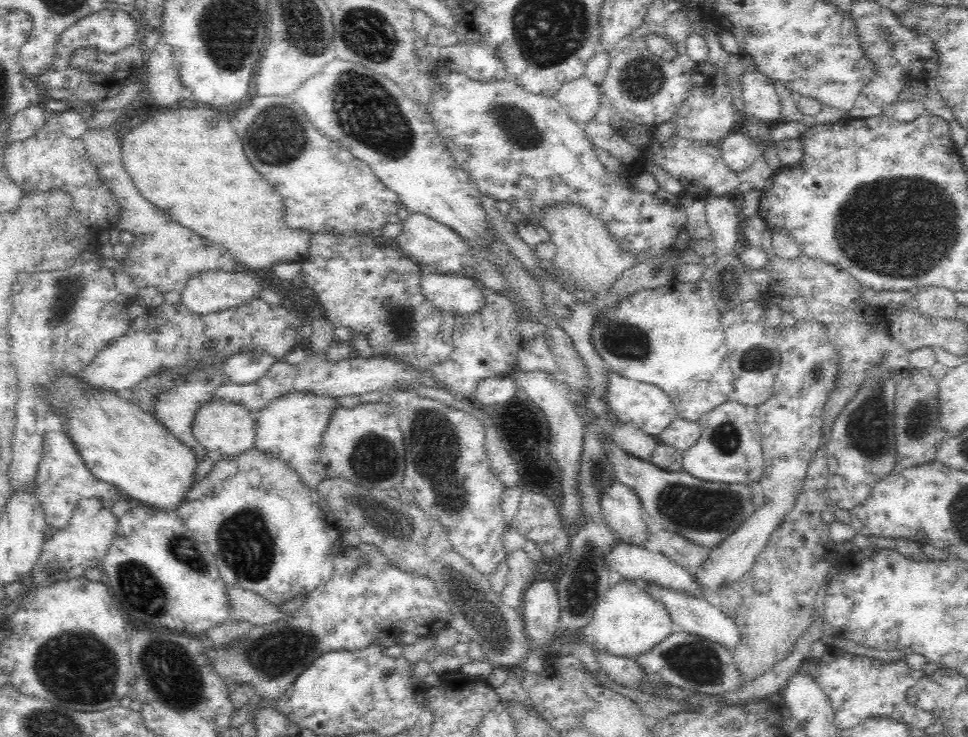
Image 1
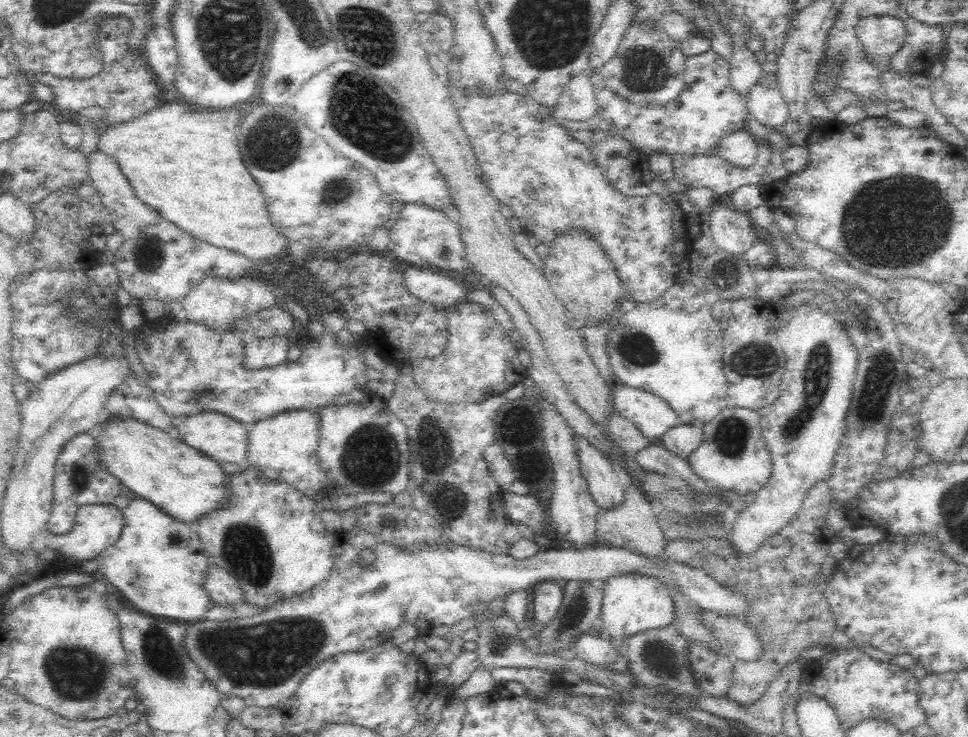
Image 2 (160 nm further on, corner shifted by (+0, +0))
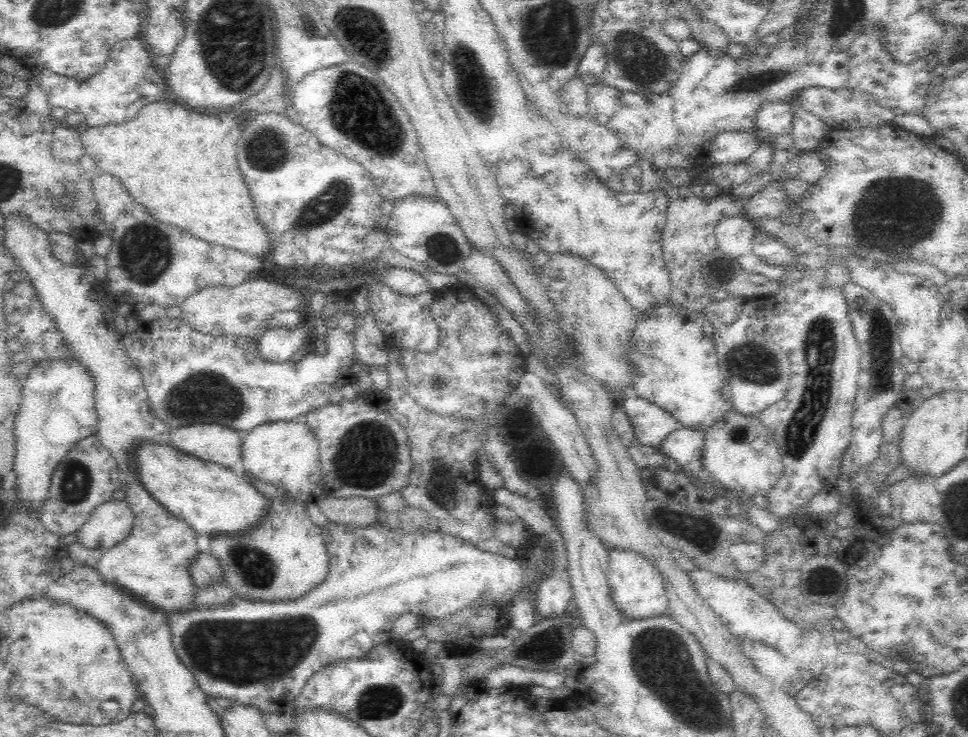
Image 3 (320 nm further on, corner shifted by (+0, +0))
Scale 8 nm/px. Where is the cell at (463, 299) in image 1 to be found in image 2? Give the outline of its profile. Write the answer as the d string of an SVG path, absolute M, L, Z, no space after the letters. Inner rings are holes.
M411 265L402 272L402 283L411 295L443 308L467 302L466 291L470 285L469 282L458 280L456 277Z

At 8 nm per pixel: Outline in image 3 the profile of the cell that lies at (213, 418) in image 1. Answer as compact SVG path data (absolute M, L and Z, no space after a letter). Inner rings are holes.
M218 424L182 426L182 428L171 430L168 444L172 445L175 450L203 462L210 462L229 469L240 467L242 435L226 426L219 426Z

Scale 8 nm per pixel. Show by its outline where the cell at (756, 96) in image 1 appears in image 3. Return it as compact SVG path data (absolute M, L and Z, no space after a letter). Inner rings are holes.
M788 102L766 103L756 113L756 131L764 132L764 138L771 142L786 146L793 131L793 116Z

